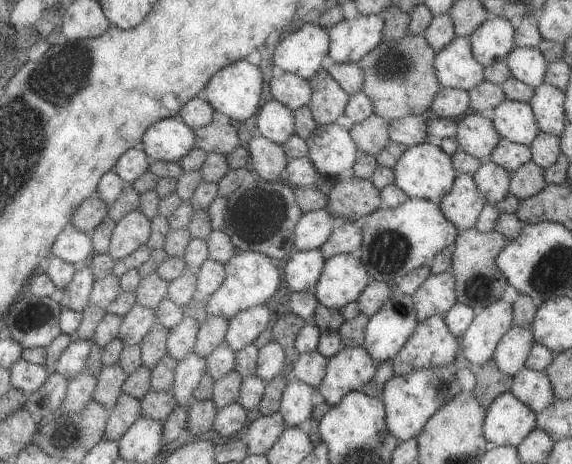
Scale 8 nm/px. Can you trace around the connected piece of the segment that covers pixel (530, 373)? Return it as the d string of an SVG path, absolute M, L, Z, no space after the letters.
M524 367L511 377L509 392L534 413L542 411L555 400L546 374Z

